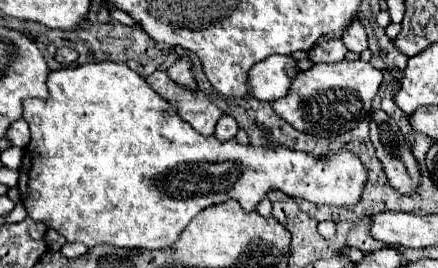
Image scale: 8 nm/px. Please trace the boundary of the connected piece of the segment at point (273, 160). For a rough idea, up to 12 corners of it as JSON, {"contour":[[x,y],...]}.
{"contour":[[126,64],[24,100],[28,216],[88,248],[172,246],[278,190],[354,208],[342,148],[202,136]]}

